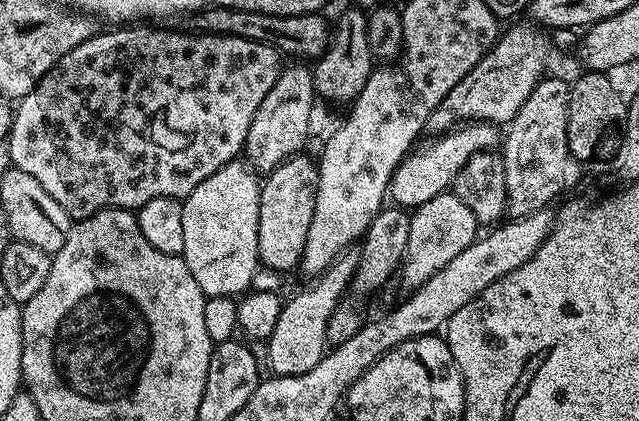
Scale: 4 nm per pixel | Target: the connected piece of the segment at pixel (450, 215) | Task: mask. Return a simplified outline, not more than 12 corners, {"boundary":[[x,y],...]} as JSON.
{"boundary":[[452,192],[410,214],[400,274],[423,286],[477,239]]}

